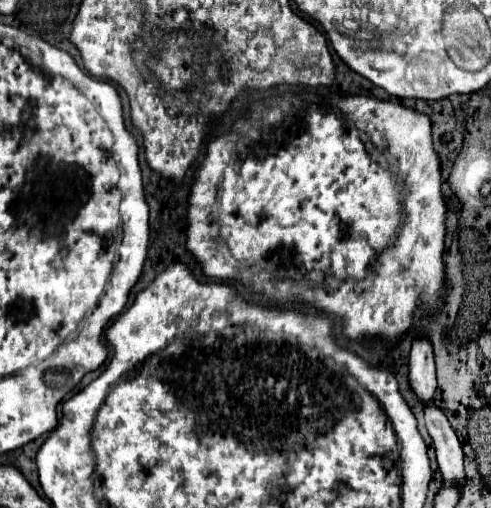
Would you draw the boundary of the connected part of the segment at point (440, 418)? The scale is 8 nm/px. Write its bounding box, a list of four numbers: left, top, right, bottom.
[424,403,464,485]

